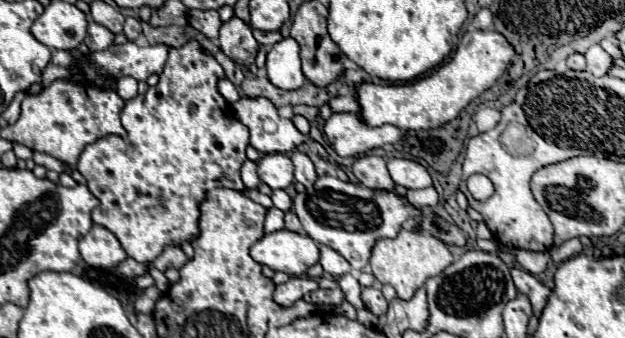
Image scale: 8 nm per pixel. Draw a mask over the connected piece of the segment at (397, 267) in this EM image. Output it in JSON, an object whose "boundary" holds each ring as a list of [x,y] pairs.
{"boundary":[[[414,225],[402,227],[394,239],[380,239],[380,243],[376,243],[376,247],[372,249],[370,257],[374,277],[380,283],[390,283],[400,299],[410,299],[414,291],[424,285],[426,277],[442,273],[452,261],[454,257],[444,241],[436,239],[434,235],[418,231]]]}

